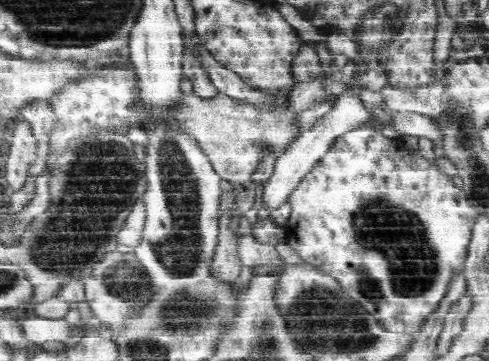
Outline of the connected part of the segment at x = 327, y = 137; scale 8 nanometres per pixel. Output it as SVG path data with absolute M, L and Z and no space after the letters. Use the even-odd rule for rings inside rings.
M349 87L348 91L339 94L337 105L335 108L321 117L313 127L309 127L302 135L293 141L285 153L282 153L274 165L274 173L272 177L263 185L263 193L261 193L261 203L257 207L258 221L267 221L271 219L271 213L280 211L284 203L288 202L290 193L299 185L299 181L303 179L303 175L313 167L314 161L324 154L339 135L347 133L350 129L367 123L369 114L363 110L361 102L356 98L357 87Z

